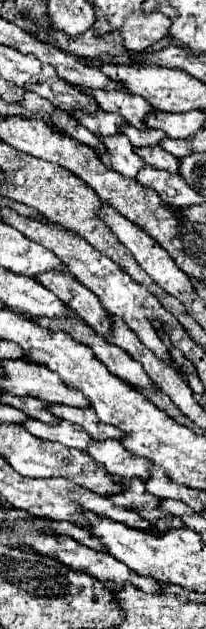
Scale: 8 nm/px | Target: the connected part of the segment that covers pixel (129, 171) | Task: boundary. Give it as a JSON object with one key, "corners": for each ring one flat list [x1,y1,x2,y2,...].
{"corners":[[124,134,118,136,108,136,108,138,100,138,108,150,108,156,112,160,112,168,128,178,136,178,138,170,144,168,144,160,134,152,132,144,128,142,128,138]]}

